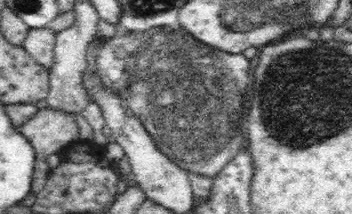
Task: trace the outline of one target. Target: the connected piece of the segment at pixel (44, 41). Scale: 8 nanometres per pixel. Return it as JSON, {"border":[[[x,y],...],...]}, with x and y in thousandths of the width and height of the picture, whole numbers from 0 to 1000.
{"border":[[[139,126],[88,136],[65,201],[91,276],[136,332],[156,294],[156,159]]]}

